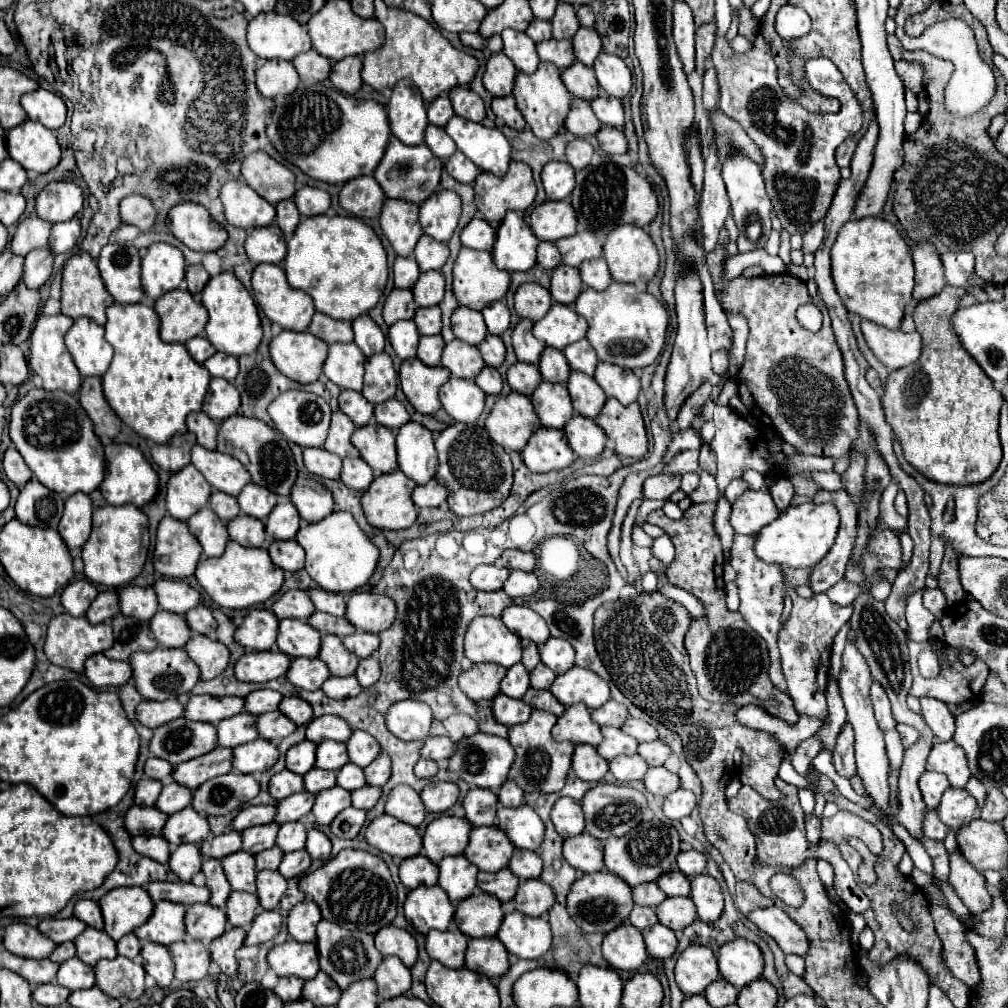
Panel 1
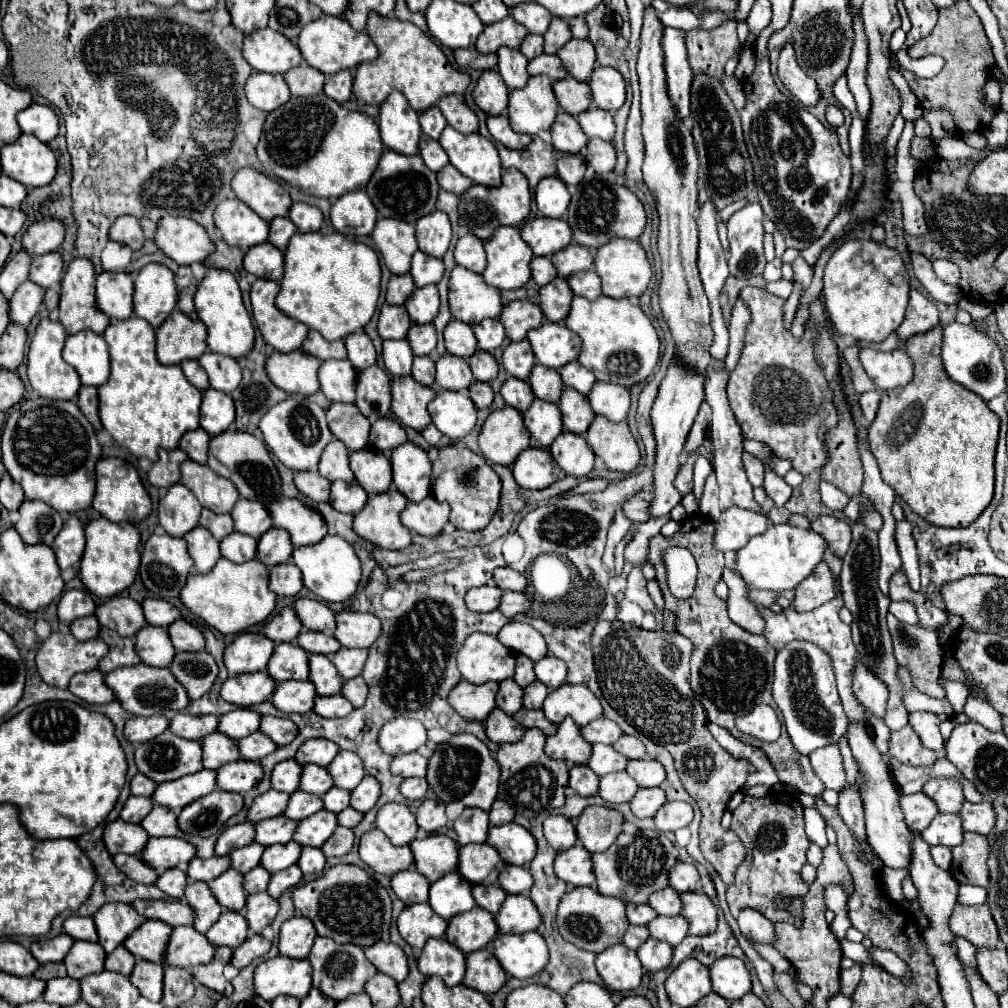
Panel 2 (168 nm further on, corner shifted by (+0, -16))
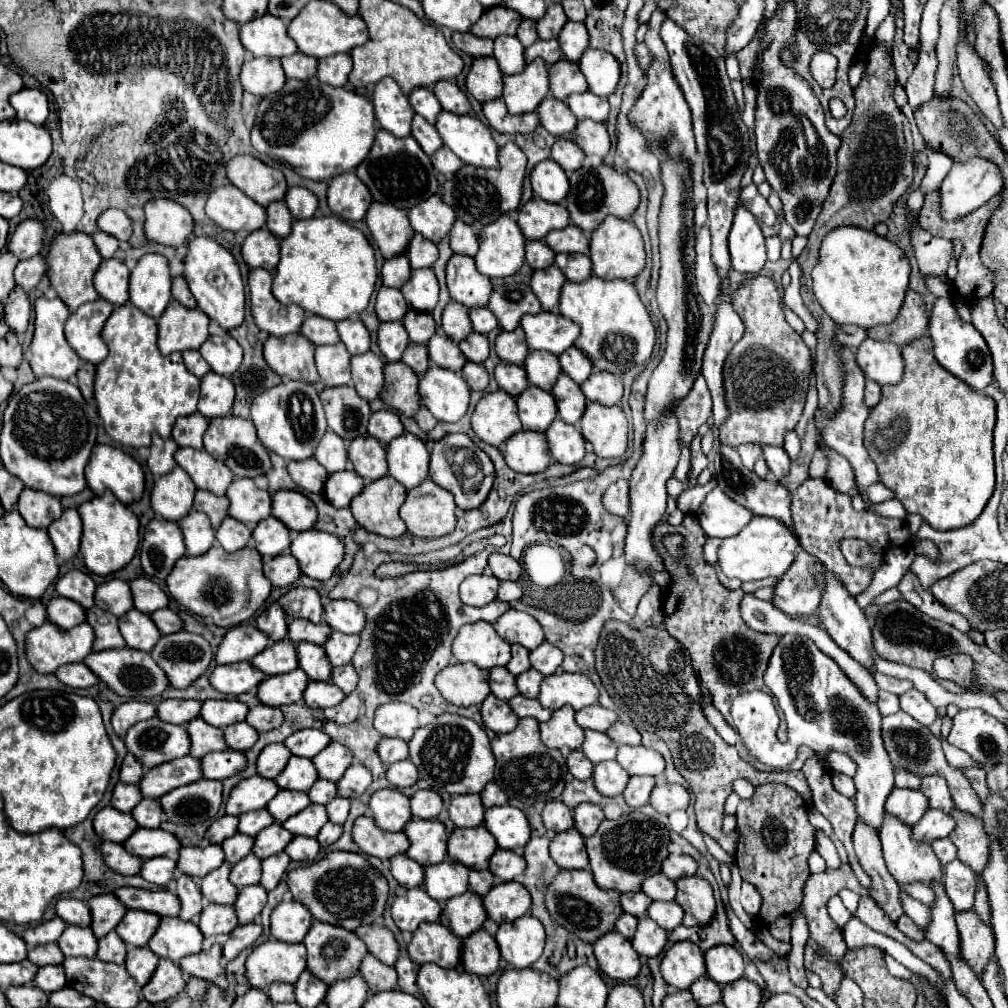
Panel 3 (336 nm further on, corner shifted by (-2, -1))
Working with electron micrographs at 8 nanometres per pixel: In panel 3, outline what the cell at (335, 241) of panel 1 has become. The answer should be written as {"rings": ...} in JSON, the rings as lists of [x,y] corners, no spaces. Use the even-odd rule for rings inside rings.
{"rings":[[[337,215],[293,221],[289,237],[281,239],[281,259],[275,269],[273,295],[283,305],[299,305],[303,311],[331,321],[359,315],[369,305],[377,281],[375,253],[367,237]]]}

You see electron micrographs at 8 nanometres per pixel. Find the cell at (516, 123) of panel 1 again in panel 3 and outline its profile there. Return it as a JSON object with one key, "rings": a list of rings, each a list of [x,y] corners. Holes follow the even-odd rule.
{"rings":[[[493,99],[483,103],[483,113],[489,125],[499,133],[531,133],[535,131],[539,117],[535,111],[523,115],[509,115],[505,103],[501,99]]]}

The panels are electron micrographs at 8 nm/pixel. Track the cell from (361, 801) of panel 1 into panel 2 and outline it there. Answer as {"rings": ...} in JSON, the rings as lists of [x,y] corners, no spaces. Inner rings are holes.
{"rings":[[[345,808],[343,812],[339,812],[337,820],[339,820],[339,826],[347,826],[347,828],[355,828],[359,822],[361,822],[361,816],[365,816],[363,812],[357,812],[355,808]]]}

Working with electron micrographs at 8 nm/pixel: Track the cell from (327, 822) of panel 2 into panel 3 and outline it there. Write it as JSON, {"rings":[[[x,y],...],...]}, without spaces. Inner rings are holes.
{"rings":[[[309,805],[295,817],[289,817],[283,827],[293,833],[293,835],[303,835],[303,837],[317,837],[319,829],[327,823],[327,811],[325,805]]]}

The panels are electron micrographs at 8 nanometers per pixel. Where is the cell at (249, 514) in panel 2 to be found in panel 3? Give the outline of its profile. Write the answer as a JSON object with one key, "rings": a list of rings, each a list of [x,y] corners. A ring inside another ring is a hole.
{"rings":[[[235,479],[227,489],[229,515],[243,521],[247,527],[255,527],[259,521],[269,517],[271,495],[265,489],[259,489],[253,479]]]}

